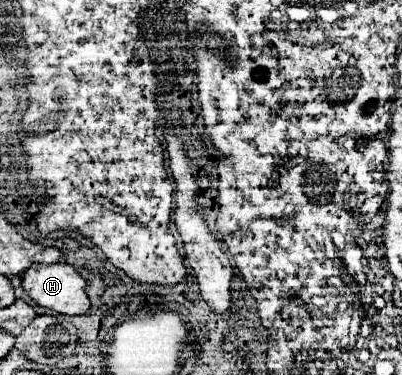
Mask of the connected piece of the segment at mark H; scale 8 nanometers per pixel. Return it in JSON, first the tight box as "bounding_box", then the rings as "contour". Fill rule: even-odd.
{"bounding_box":[22,263,90,315],"contour":[[[34,263],[22,275],[22,289],[30,295],[30,299],[36,305],[48,307],[60,315],[84,315],[90,309],[90,299],[84,293],[84,285],[86,281],[80,277],[80,273],[72,265],[66,265],[66,263],[54,263],[54,265]]]}

